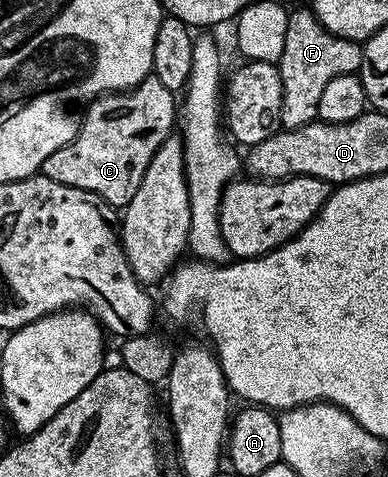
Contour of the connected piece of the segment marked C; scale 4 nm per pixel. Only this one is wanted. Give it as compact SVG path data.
M152 75L133 89L110 91L89 102L73 140L55 155L47 155L40 172L55 183L91 191L110 207L123 207L139 191L151 155L174 132L178 113L174 93Z

